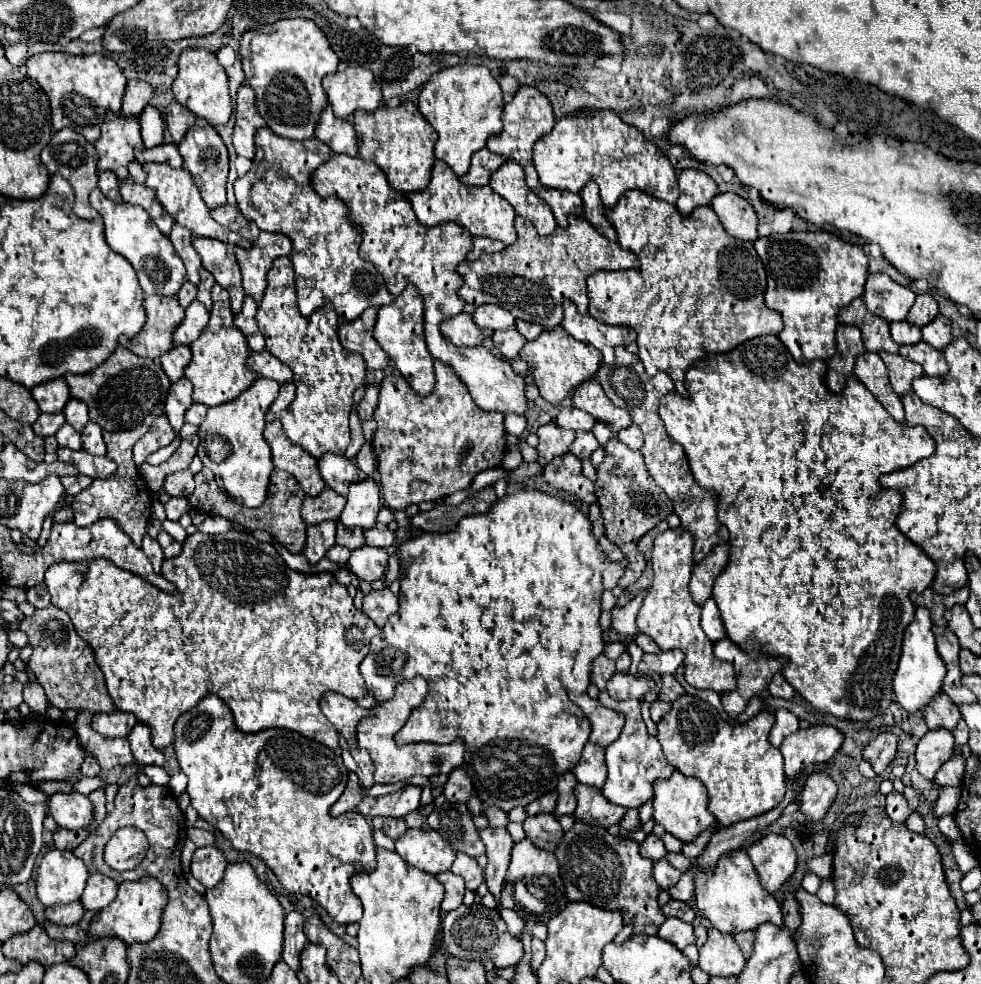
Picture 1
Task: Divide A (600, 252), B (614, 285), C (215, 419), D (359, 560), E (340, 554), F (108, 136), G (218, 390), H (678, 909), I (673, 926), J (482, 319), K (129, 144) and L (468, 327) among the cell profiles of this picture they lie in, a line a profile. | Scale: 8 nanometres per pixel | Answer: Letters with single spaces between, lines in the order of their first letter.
A
B
C
D
E
F K
G
H
I
J
L

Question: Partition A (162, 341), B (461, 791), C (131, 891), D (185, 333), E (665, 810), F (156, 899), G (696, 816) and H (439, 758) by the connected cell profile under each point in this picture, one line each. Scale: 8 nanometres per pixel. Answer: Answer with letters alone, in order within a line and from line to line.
A
B
C F
D
E G
H

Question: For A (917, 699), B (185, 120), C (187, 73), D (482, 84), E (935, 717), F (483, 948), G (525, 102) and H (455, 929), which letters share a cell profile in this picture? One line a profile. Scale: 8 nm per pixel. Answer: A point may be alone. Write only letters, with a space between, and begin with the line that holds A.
A
B
C
D
E
F H
G

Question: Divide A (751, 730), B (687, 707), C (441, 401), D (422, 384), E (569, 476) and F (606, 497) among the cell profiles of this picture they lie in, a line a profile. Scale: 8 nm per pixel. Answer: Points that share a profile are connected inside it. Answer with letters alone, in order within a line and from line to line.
A B
C
D
E
F

